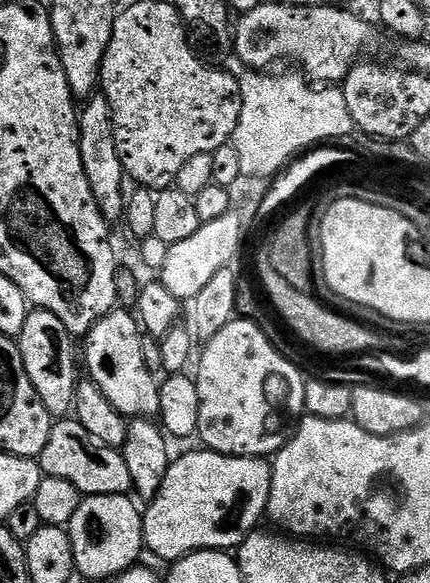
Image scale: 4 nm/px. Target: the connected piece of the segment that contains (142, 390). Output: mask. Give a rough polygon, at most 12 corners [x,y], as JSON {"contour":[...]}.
{"contour":[[129,308],[93,325],[89,378],[127,419],[160,414],[160,381]]}

